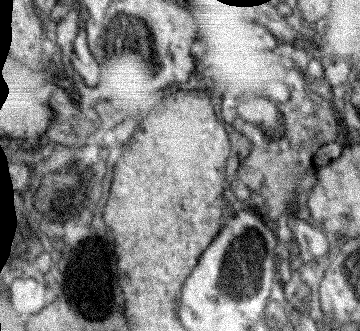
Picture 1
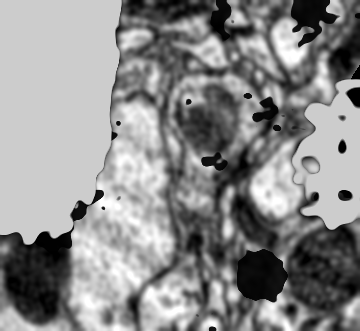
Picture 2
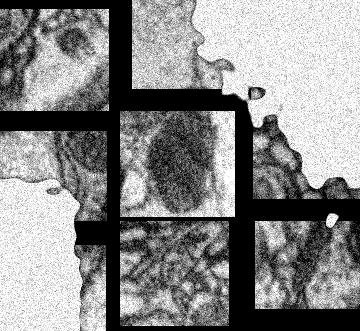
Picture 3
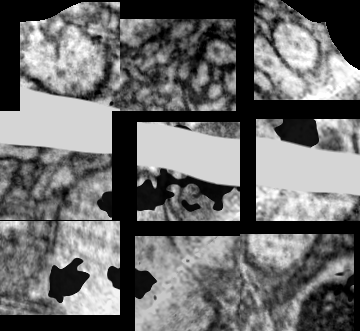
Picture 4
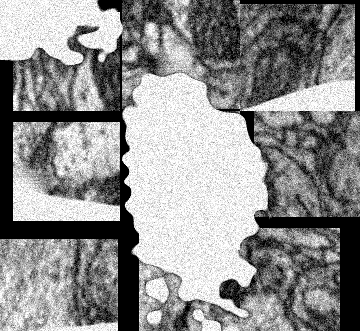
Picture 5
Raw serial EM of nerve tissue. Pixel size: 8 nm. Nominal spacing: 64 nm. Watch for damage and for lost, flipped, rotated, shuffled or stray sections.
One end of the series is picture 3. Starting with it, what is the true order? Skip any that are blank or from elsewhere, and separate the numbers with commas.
3, 4, 2, 5, 1

